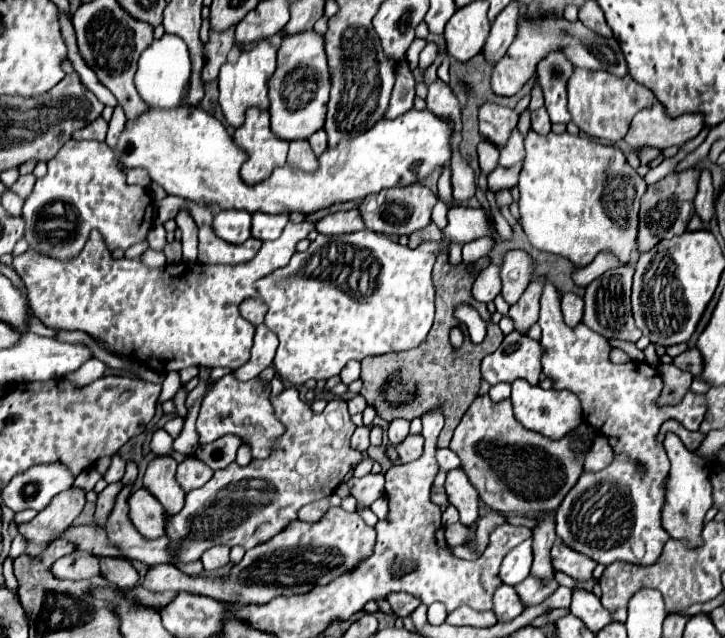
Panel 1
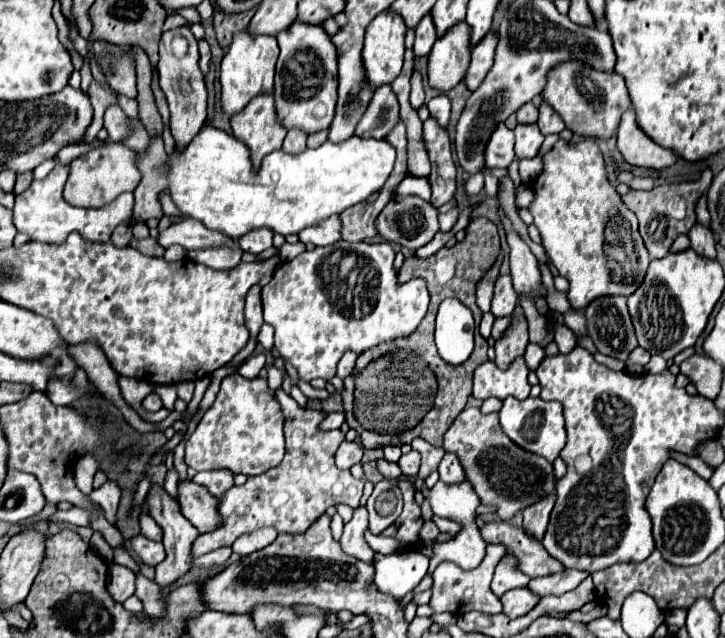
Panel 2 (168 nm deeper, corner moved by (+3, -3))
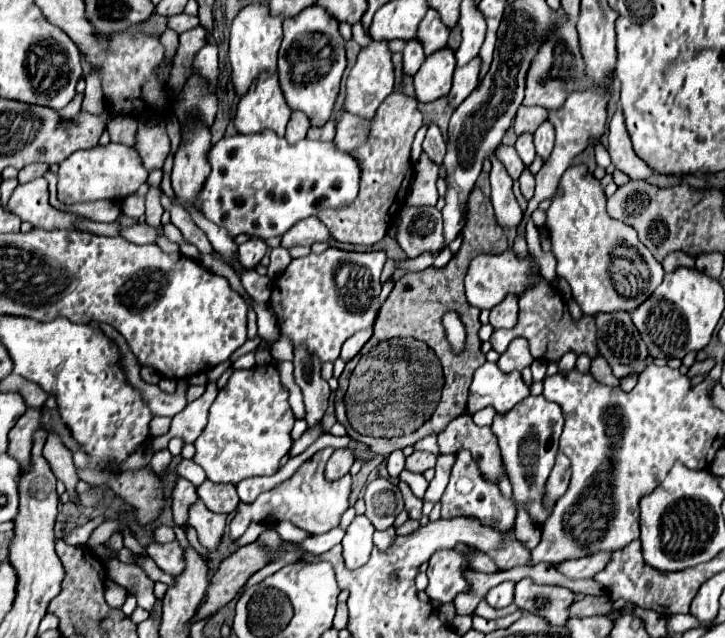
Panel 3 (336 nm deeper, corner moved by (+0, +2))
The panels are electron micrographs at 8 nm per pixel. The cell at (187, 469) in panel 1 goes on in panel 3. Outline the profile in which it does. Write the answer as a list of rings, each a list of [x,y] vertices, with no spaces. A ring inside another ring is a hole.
[[[197,501],[189,509],[189,525],[197,531],[199,543],[207,551],[215,551],[223,539],[225,525],[227,525],[227,515],[217,515],[209,511],[203,501]]]

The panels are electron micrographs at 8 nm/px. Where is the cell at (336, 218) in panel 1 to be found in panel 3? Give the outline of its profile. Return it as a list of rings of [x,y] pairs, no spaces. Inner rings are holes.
[[[307,217],[293,225],[285,235],[281,235],[281,247],[291,249],[295,245],[313,245],[315,241],[329,241],[327,227],[317,217]]]

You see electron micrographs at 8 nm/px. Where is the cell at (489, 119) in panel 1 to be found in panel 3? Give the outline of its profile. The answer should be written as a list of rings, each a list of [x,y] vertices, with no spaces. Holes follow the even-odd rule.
[[[499,145],[499,149],[497,149],[497,157],[501,159],[501,163],[505,165],[507,173],[509,173],[513,179],[519,179],[519,175],[525,171],[523,161],[521,161],[521,159],[519,159],[519,155],[515,153],[515,147]]]

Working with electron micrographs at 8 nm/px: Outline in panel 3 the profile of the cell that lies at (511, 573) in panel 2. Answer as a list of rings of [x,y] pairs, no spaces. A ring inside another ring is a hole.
[[[507,581],[507,583],[501,583],[497,587],[493,587],[487,595],[485,595],[485,601],[493,607],[493,609],[503,609],[507,605],[513,603],[513,589],[515,589],[515,583]]]

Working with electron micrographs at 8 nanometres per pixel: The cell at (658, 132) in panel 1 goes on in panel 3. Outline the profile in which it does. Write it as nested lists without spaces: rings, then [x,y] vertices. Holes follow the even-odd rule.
[[[621,107],[615,111],[615,115],[611,117],[611,123],[609,123],[607,151],[609,151],[611,163],[615,165],[615,169],[623,171],[631,179],[649,179],[653,175],[653,171],[645,165],[645,161],[641,161],[633,151],[629,133],[625,129],[625,119],[623,119]]]

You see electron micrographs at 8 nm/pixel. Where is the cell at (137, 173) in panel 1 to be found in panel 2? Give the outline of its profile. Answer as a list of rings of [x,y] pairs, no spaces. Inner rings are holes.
[[[106,142],[104,148],[94,148],[84,156],[72,160],[72,172],[68,176],[64,198],[72,206],[100,208],[112,202],[122,192],[132,192],[140,182],[140,172],[134,162],[134,152],[118,142]]]

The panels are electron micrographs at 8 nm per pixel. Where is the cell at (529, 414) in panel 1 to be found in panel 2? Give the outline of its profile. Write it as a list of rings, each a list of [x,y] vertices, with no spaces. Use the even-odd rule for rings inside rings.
[[[528,396],[526,400],[506,398],[504,406],[500,410],[500,424],[510,440],[514,440],[524,450],[544,456],[550,462],[554,462],[558,458],[558,454],[566,442],[564,414],[562,414],[560,402],[544,402],[542,398],[532,398],[532,396]]]

